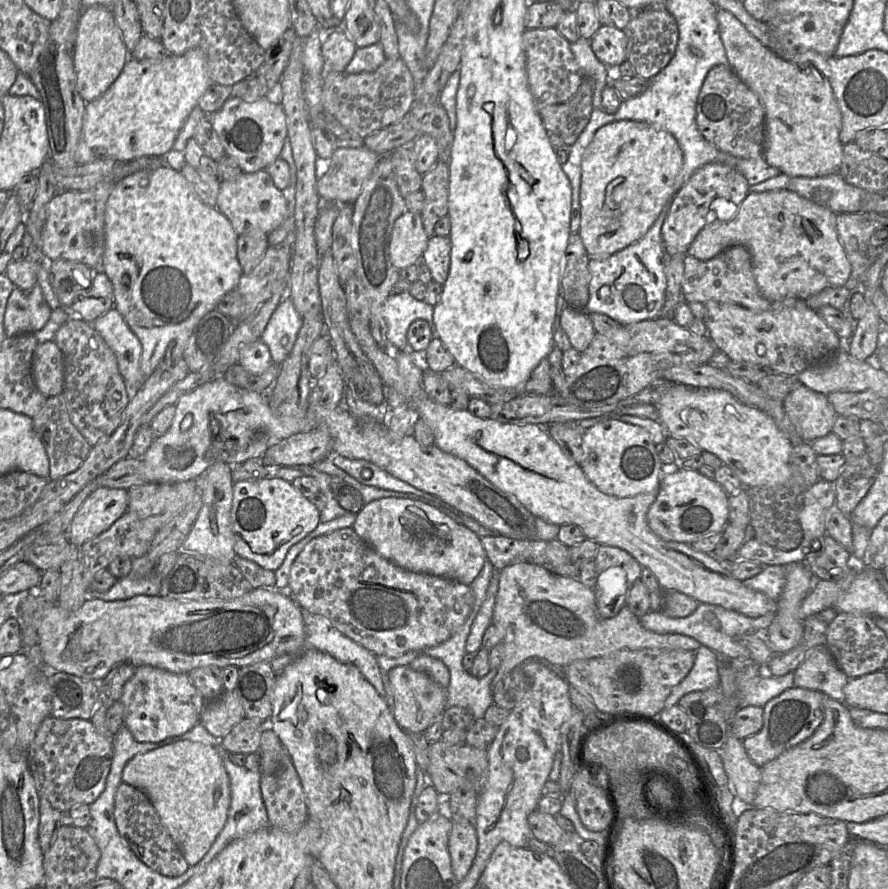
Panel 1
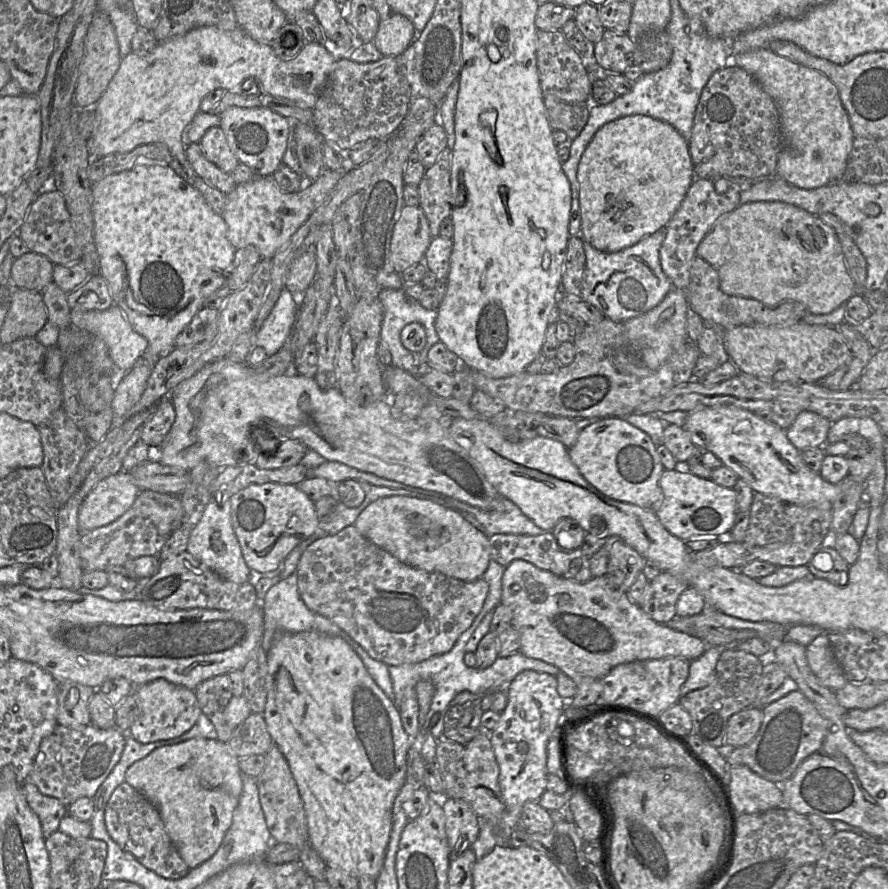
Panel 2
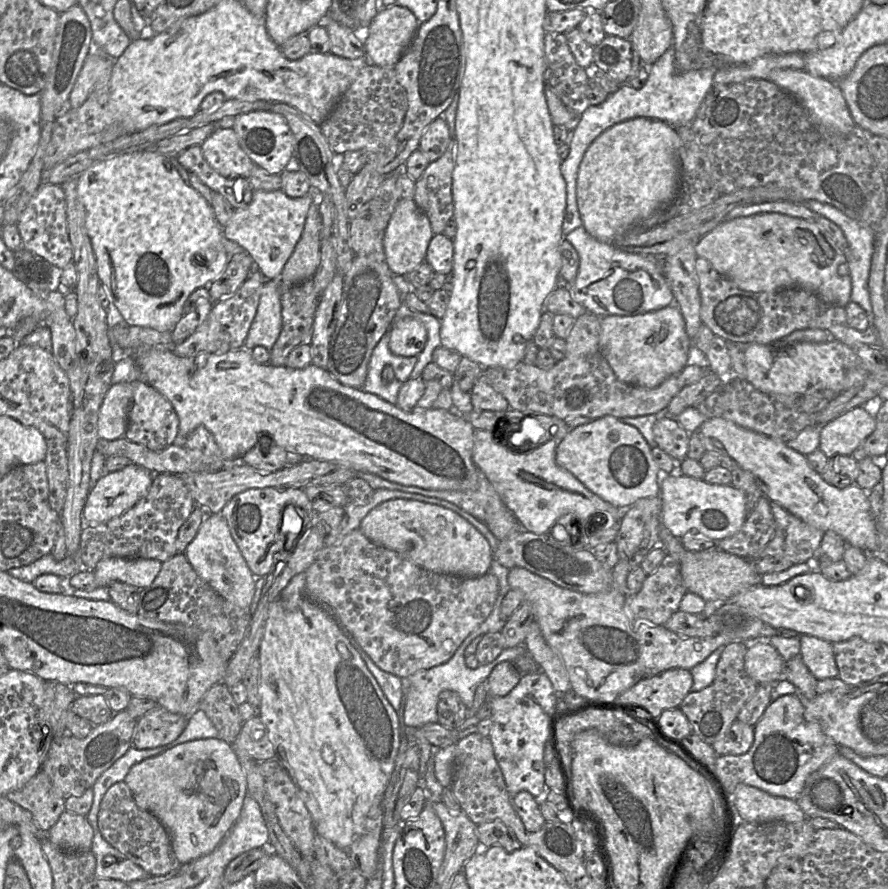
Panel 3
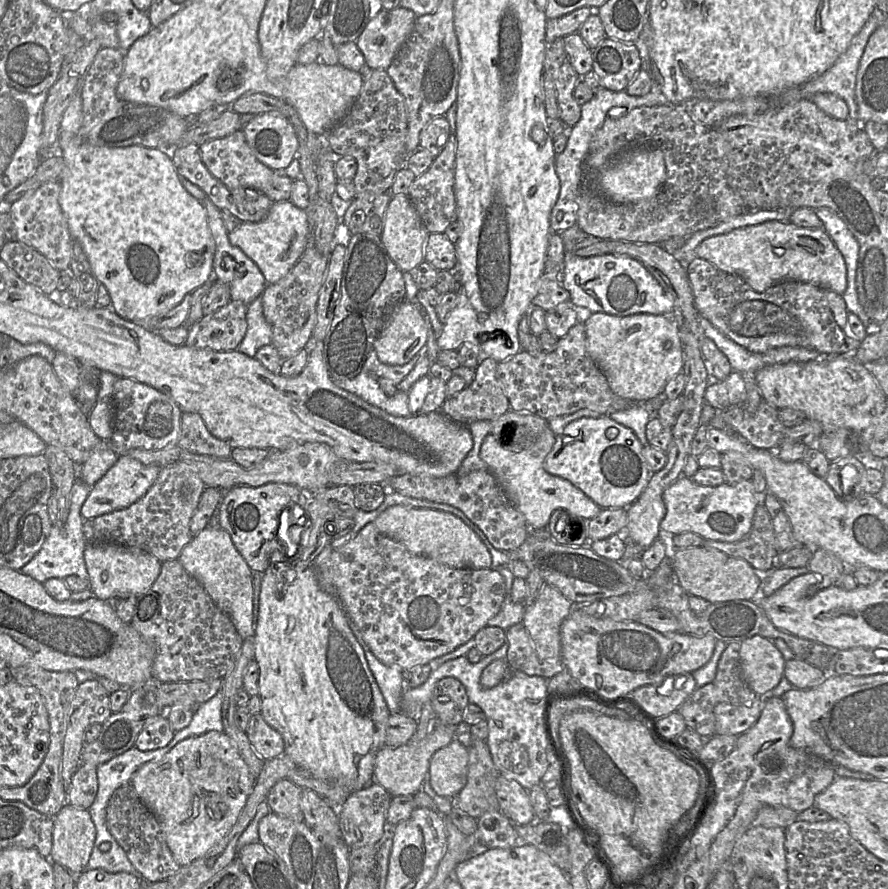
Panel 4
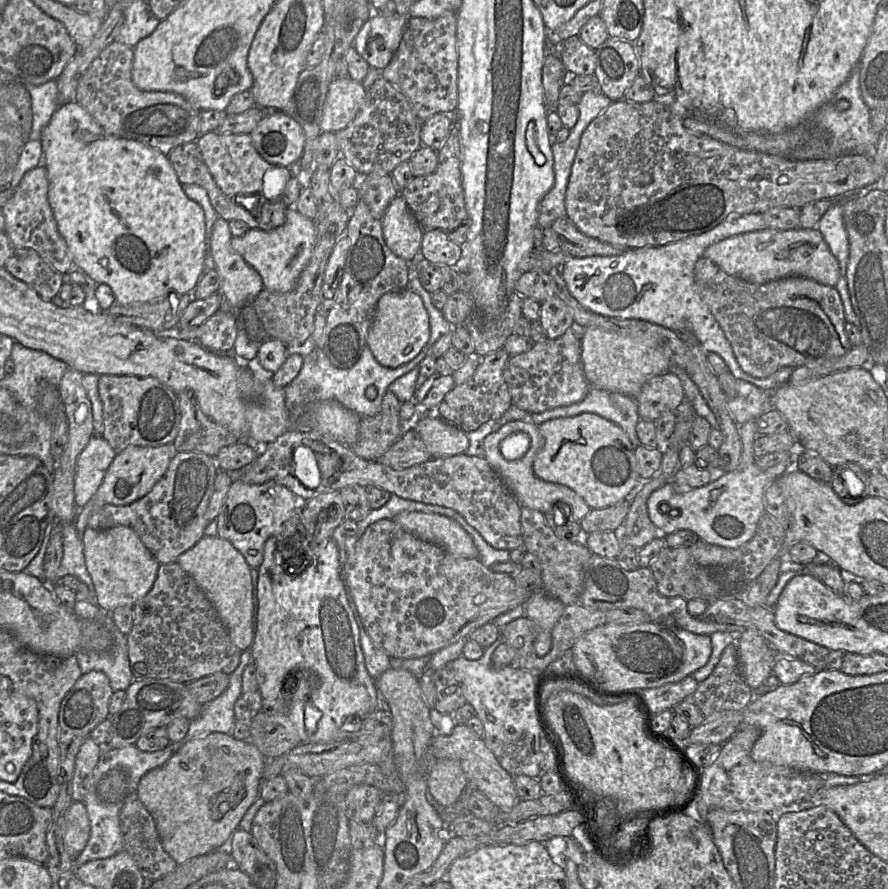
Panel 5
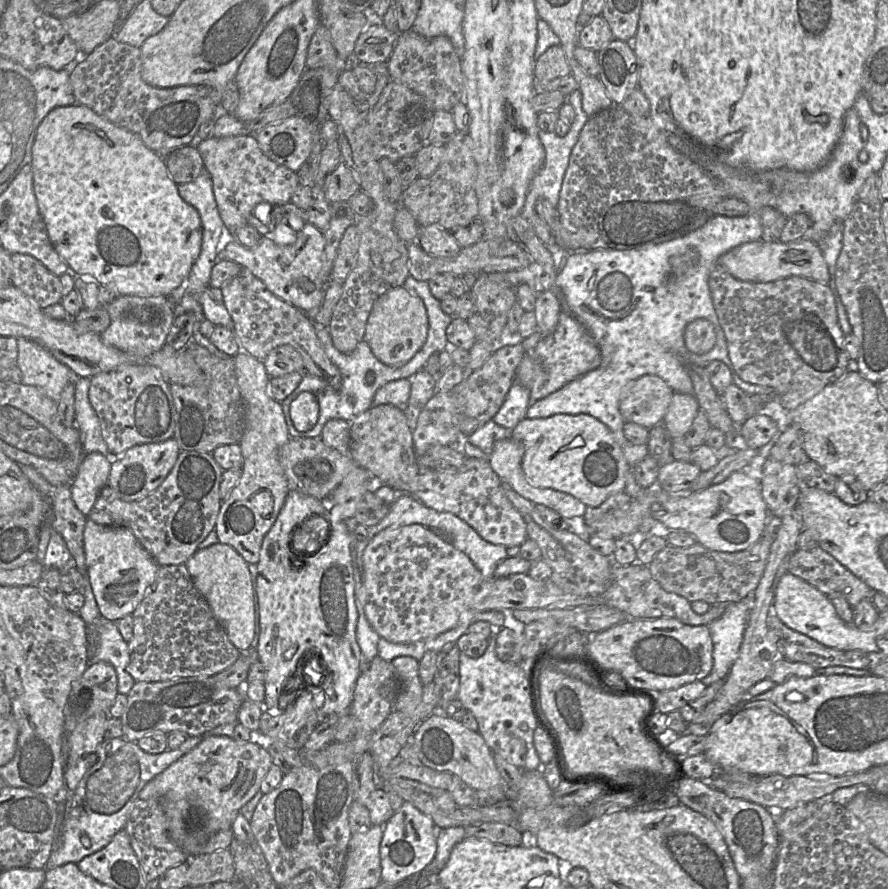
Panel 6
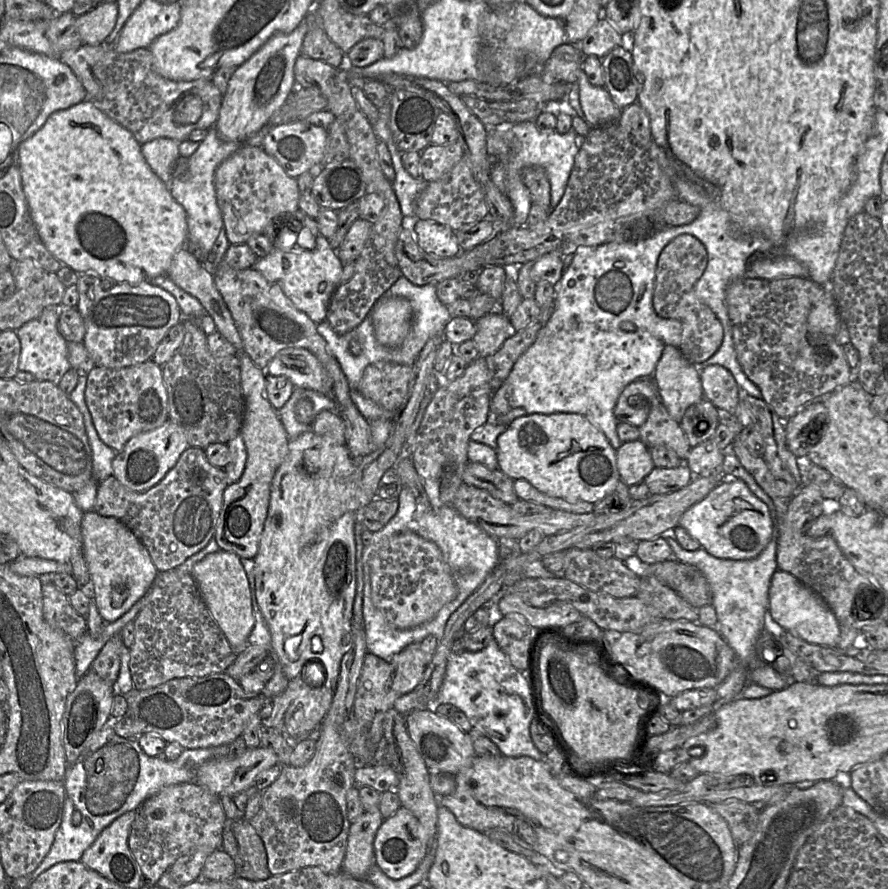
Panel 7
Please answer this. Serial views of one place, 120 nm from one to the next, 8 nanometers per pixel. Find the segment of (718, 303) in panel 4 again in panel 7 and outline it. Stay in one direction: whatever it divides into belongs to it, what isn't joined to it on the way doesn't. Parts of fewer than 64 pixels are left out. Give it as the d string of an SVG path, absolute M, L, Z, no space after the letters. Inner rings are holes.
M743 276L731 281L725 292L737 361L746 377L761 391L761 399L784 422L808 403L821 400L849 383L854 375L844 355L844 348L835 336L810 333L807 329L808 314L822 298L826 288L828 287L819 285L809 278L785 277L766 280Z

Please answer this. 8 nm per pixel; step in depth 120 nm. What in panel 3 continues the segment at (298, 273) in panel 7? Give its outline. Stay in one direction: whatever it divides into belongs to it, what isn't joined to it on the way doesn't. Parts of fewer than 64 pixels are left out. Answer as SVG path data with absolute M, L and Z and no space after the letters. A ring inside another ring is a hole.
M311 185L310 192L298 198L290 198L282 190L253 190L247 206L233 210L233 215L223 227L223 235L244 248L267 280L279 279L301 237L308 210L316 196L317 191Z

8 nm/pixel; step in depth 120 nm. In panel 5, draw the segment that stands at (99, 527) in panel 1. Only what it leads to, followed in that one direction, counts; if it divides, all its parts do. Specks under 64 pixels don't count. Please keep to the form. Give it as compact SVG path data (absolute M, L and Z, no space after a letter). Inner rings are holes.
M173 444L158 447L129 446L118 453L95 495L83 508L79 509L76 517L76 528L79 535L83 538L85 529L88 527L88 519L98 508L107 504L129 505L147 495L166 473L172 457L176 453Z

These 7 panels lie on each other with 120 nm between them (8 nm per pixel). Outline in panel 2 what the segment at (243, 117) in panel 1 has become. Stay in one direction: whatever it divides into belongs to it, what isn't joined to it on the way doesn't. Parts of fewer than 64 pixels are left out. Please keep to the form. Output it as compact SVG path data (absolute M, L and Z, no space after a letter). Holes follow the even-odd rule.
M230 107L219 116L219 127L239 162L249 166L257 177L271 176L288 147L291 121L266 107Z

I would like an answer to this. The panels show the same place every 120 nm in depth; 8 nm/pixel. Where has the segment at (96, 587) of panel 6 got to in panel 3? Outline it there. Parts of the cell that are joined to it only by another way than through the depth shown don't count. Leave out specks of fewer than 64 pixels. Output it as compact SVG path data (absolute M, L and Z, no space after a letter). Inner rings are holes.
M114 557L99 561L93 573L98 587L122 582L144 589L153 583L162 564L156 559Z

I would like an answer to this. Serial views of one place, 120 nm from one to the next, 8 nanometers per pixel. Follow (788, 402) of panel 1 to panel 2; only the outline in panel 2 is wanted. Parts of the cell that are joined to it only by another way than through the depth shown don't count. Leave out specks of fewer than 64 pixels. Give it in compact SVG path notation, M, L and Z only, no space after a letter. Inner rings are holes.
M802 411L785 431L790 443L799 451L826 444L831 422L819 414Z

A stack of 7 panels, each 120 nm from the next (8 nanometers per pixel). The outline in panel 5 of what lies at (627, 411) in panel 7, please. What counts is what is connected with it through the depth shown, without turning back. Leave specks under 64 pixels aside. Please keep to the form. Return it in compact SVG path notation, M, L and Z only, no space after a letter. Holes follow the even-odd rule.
M666 372L648 380L635 400L640 419L655 421L666 411L676 411L684 401L684 391L679 378Z

